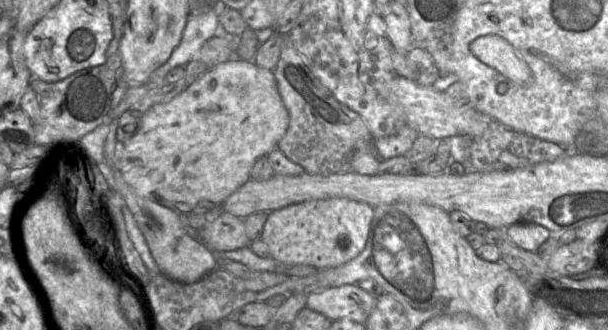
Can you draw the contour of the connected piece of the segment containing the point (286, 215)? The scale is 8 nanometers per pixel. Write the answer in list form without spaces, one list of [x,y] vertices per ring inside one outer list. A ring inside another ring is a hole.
[[[328,198],[292,204],[287,207],[270,212],[269,217],[264,225],[261,239],[269,248],[271,258],[278,261],[281,264],[310,266],[315,267],[318,270],[335,268],[354,259],[364,250],[367,243],[370,226],[373,220],[374,211],[375,208],[371,205],[362,201],[357,201],[349,198]]]

